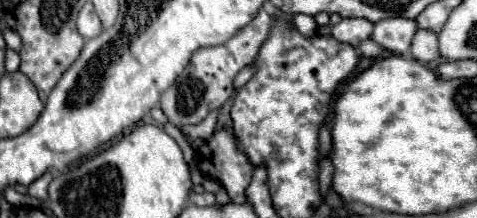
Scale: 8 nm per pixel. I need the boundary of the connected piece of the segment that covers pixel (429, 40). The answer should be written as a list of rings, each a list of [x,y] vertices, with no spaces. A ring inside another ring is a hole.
[[[419,30],[411,44],[411,56],[421,62],[433,62],[439,58],[439,40],[431,30]]]

